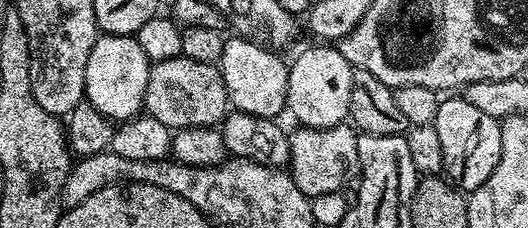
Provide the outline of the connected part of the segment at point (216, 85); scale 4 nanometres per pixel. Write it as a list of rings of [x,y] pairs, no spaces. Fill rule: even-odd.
[[[183,55],[155,62],[150,68],[143,112],[158,119],[158,123],[166,123],[166,127],[173,131],[219,126],[230,112],[228,92],[219,68]]]

